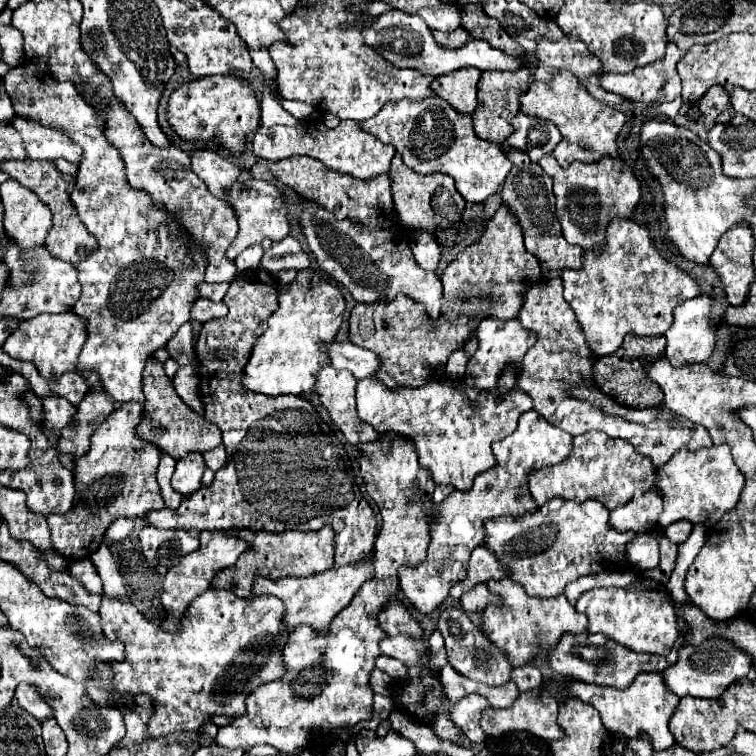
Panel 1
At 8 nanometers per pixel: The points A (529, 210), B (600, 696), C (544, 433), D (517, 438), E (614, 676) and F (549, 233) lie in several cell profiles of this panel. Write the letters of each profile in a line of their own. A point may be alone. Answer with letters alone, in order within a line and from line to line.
A F
B
C D
E

